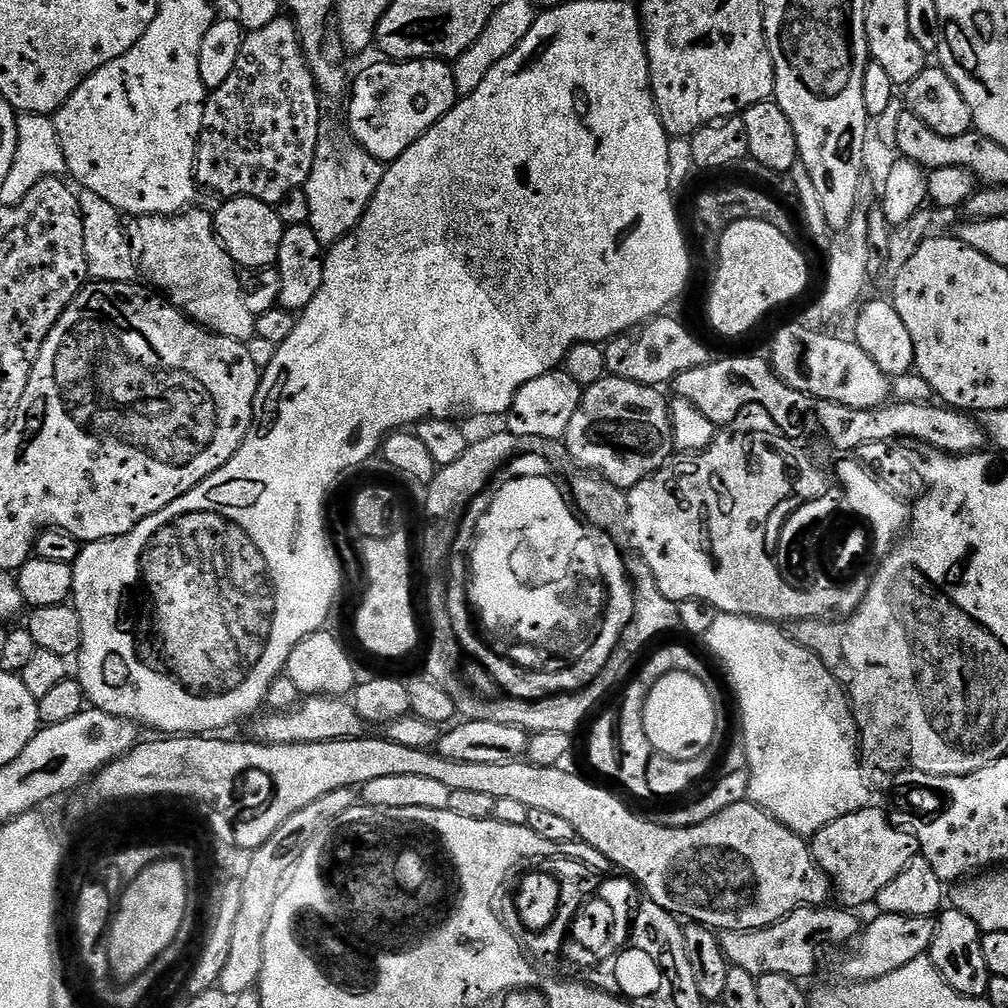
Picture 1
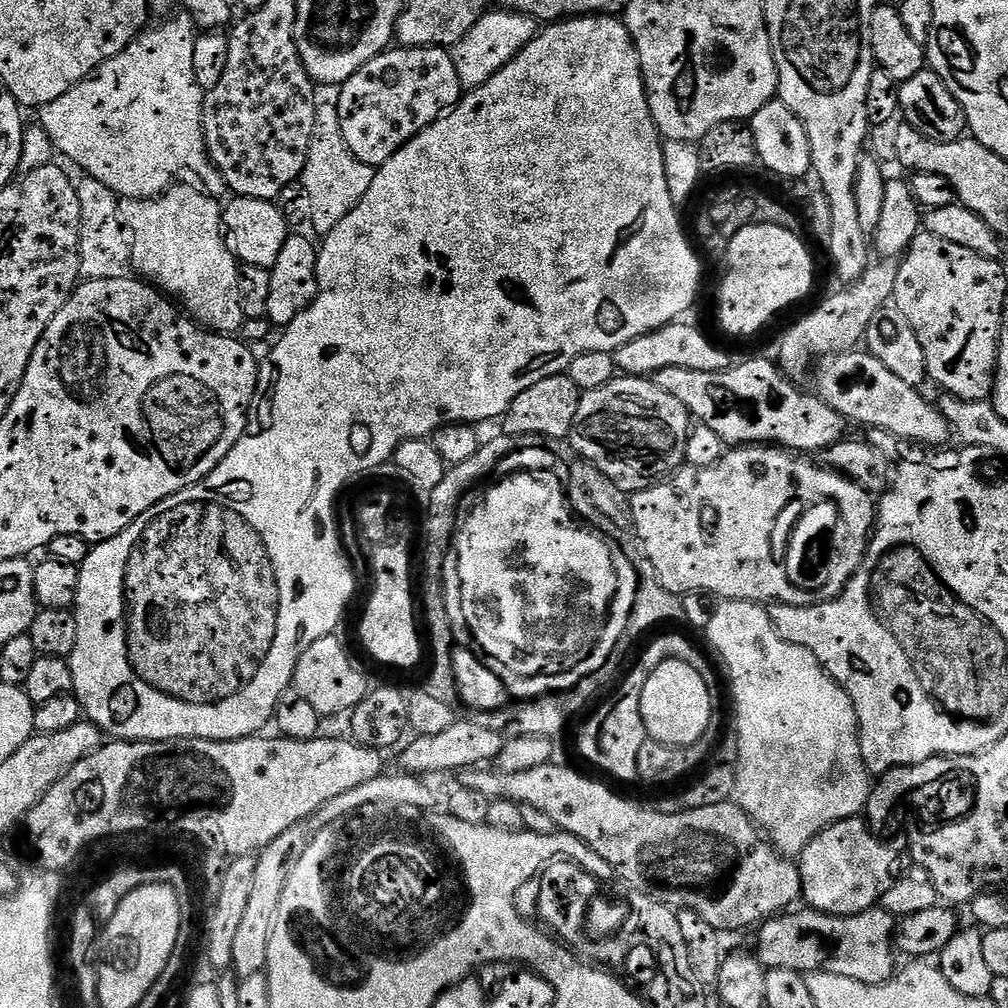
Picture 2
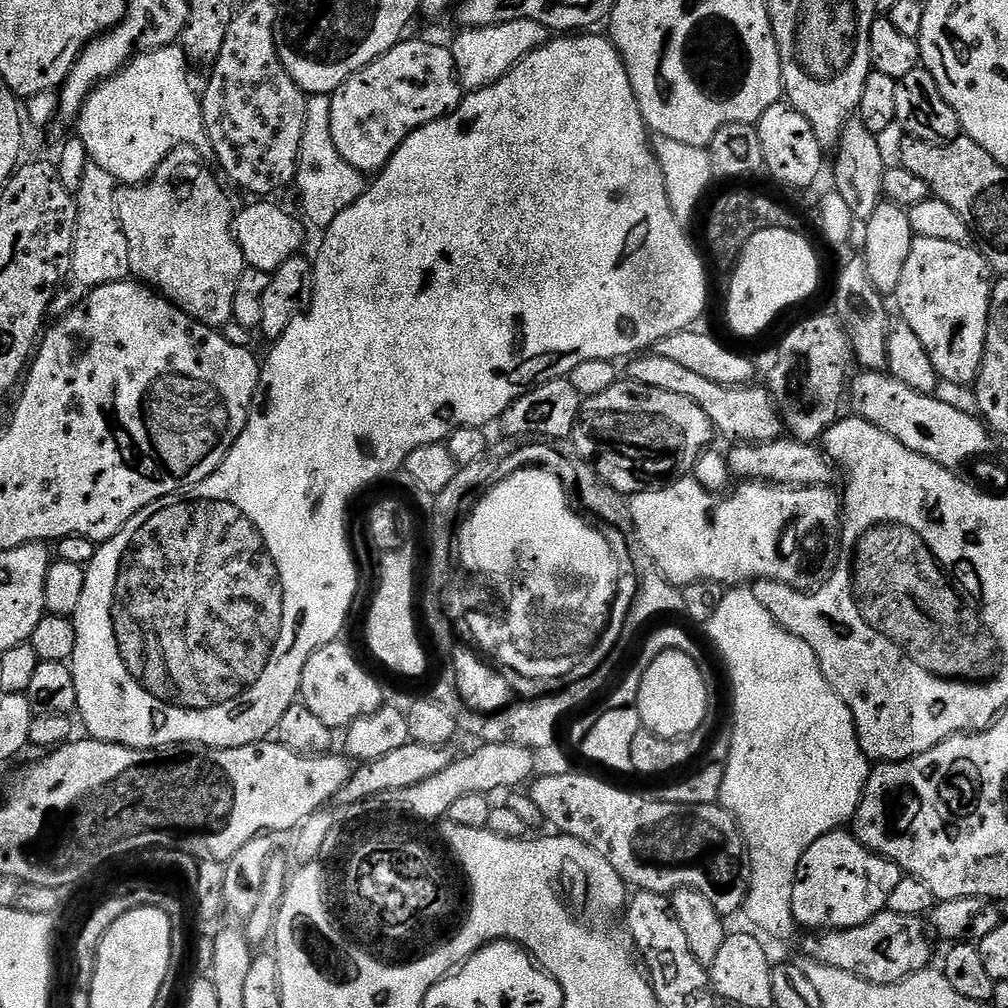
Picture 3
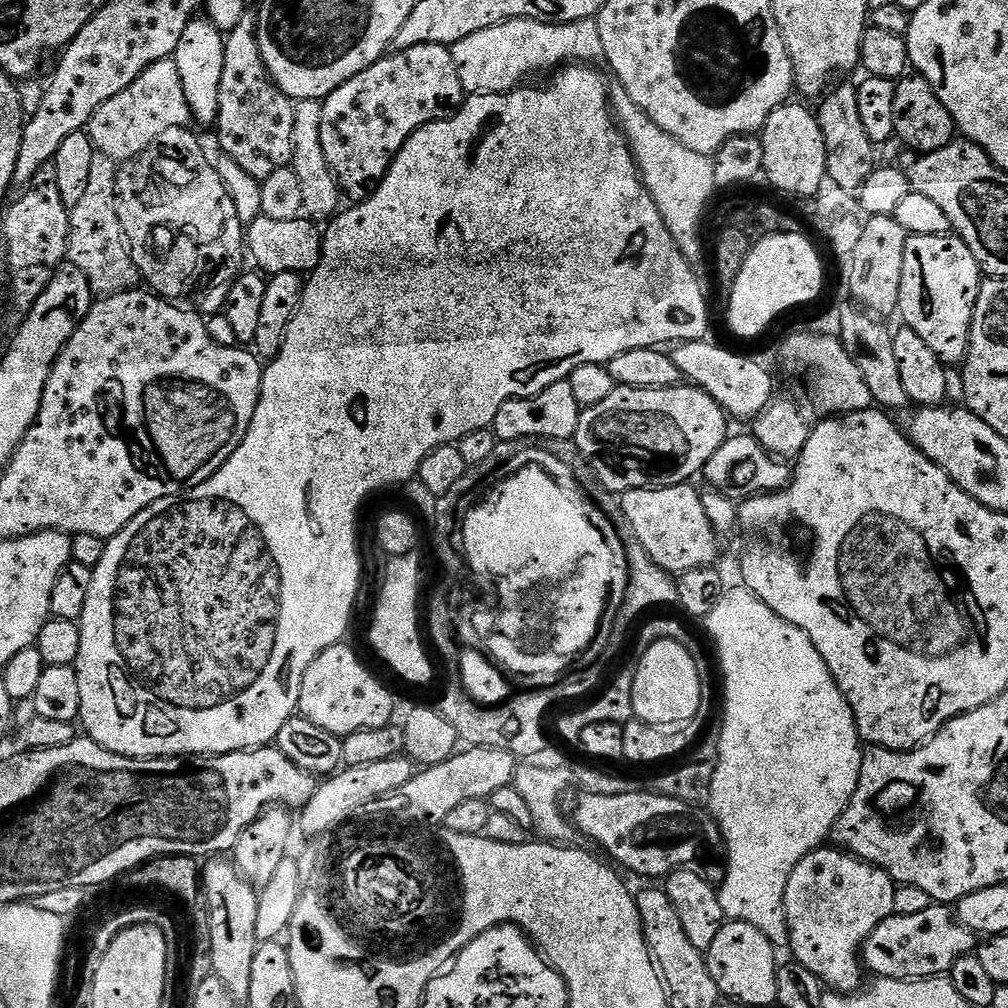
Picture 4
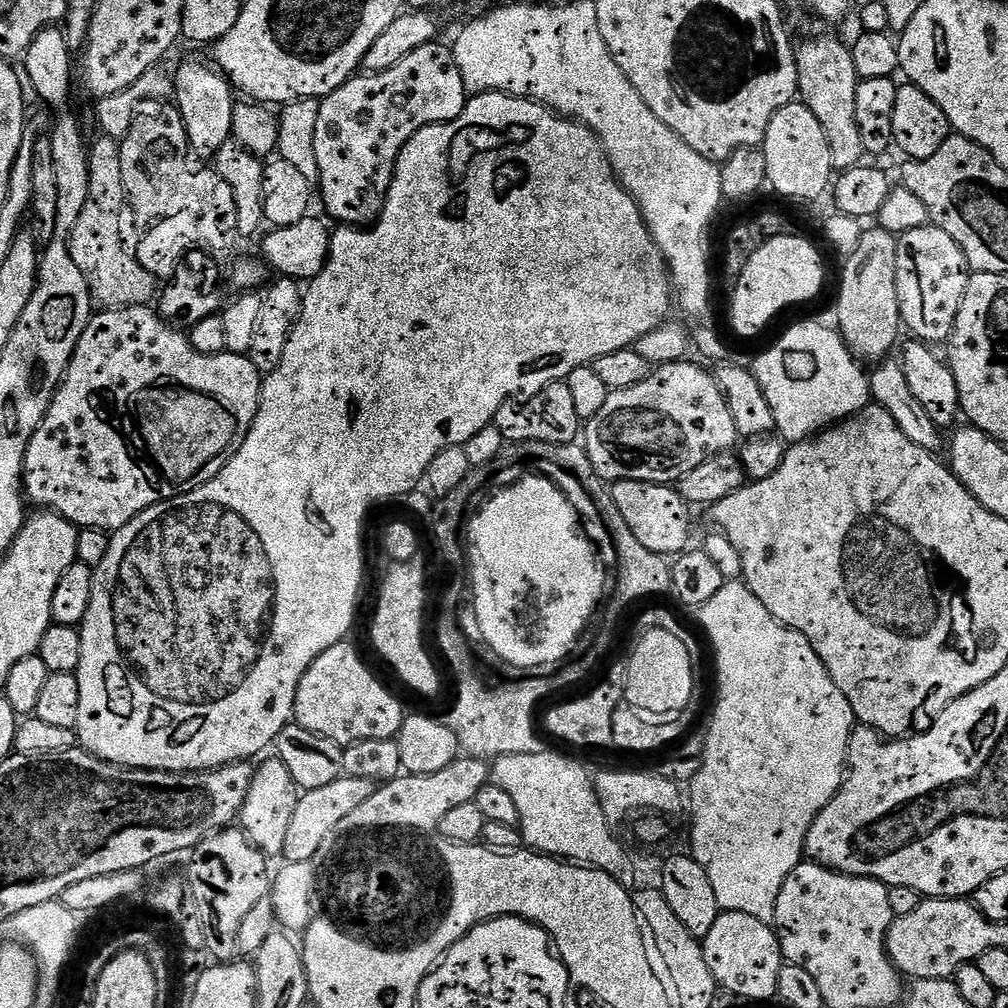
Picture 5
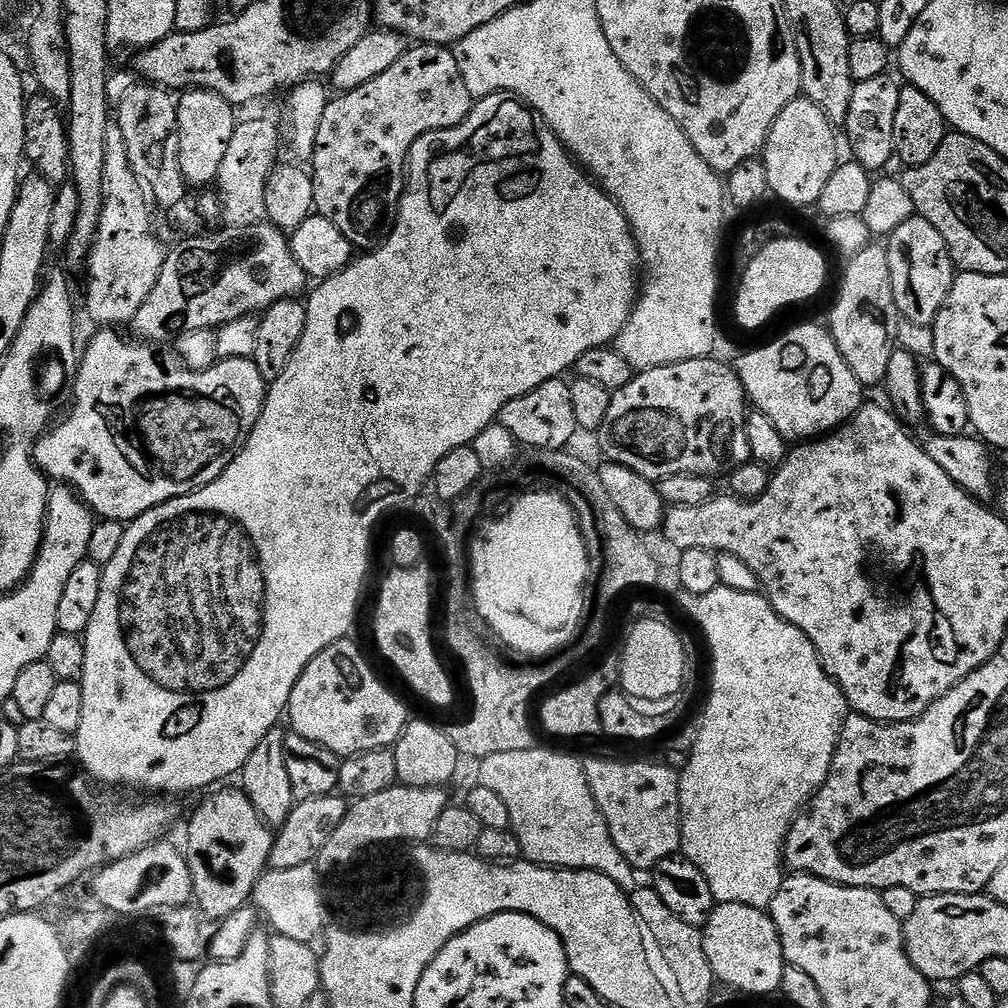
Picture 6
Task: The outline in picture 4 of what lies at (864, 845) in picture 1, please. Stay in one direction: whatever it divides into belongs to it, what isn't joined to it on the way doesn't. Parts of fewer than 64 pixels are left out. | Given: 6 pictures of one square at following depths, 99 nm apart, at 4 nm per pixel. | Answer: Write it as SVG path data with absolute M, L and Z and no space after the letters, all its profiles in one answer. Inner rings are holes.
M821 846L806 854L806 858L802 858L798 866L794 866L790 882L786 882L784 909L790 930L788 948L792 952L791 959L806 966L806 970L819 978L825 989L851 994L861 991L865 983L866 969L862 963L862 949L877 926L887 916L893 915L894 894L898 885L883 870L858 859L851 852L845 852L836 846L828 847Z

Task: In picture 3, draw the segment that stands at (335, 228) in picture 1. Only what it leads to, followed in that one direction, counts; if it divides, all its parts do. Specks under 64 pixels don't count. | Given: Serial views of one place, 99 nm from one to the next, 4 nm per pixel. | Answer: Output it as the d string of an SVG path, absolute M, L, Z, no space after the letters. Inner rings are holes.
M331 95L308 97L306 126L302 129L302 146L298 150L298 170L294 181L294 188L300 191L300 208L304 211L305 216L303 219L309 225L312 223L317 230L328 228L330 222L334 222L334 218L338 218L338 214L342 214L342 210L346 210L346 206L353 204L362 191L362 183L360 184L362 173L354 170L354 166L350 166L350 162L346 162L346 158L342 158L342 154L338 154L338 146L334 146L334 137L330 135L331 101Z

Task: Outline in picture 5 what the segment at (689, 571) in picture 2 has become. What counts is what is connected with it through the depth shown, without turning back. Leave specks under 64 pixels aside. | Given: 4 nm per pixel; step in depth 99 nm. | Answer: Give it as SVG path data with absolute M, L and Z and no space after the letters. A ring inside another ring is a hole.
M617 480L611 485L610 491L614 498L614 506L618 506L622 518L626 518L626 526L634 530L638 542L642 542L646 550L654 550L660 556L668 558L689 547L690 506L680 497L675 487L667 484L647 484L641 480Z

